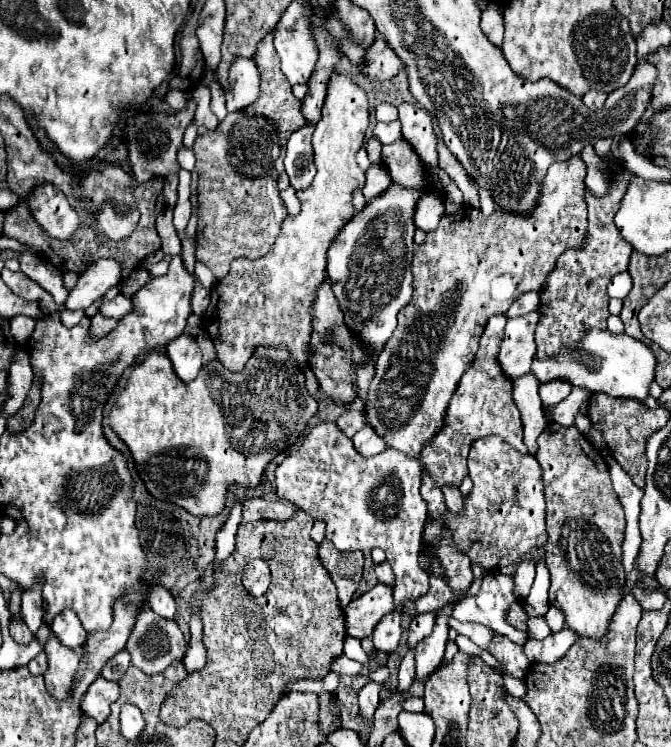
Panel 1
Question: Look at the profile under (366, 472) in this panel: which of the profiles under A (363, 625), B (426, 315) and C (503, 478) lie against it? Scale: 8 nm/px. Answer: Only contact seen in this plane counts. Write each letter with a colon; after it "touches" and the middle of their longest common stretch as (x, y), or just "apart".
A: touches (386, 614)
B: touches (403, 452)
C: touches (423, 532)

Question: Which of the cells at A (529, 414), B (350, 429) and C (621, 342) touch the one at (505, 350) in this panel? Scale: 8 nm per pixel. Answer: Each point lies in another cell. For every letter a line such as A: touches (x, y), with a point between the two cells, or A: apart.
A: touches (520, 375)
B: apart
C: touches (531, 363)

